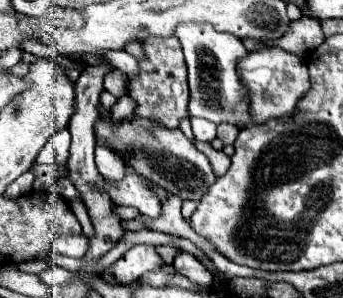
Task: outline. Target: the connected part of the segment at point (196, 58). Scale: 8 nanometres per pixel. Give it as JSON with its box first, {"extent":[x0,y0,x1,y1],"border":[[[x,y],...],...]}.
{"extent":[175,23,249,125],"border":[[[183,23],[177,27],[175,35],[183,45],[189,67],[189,115],[207,119],[215,125],[243,125],[243,121],[247,121],[247,89],[243,89],[243,83],[237,75],[239,59],[249,53],[243,41],[231,33],[217,33],[205,23]]]}

